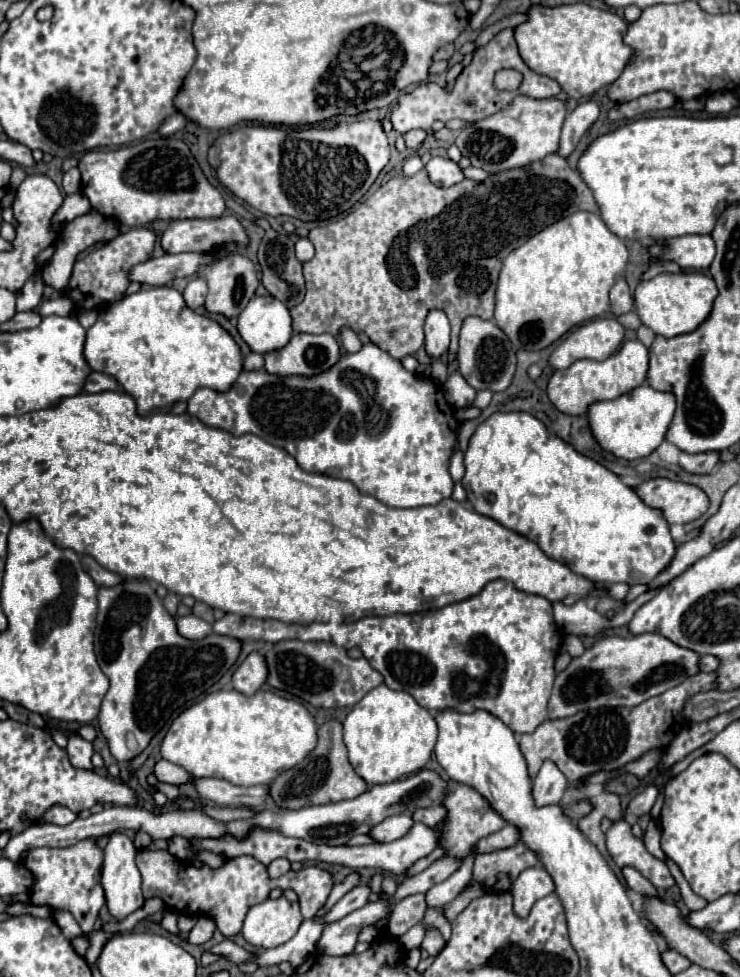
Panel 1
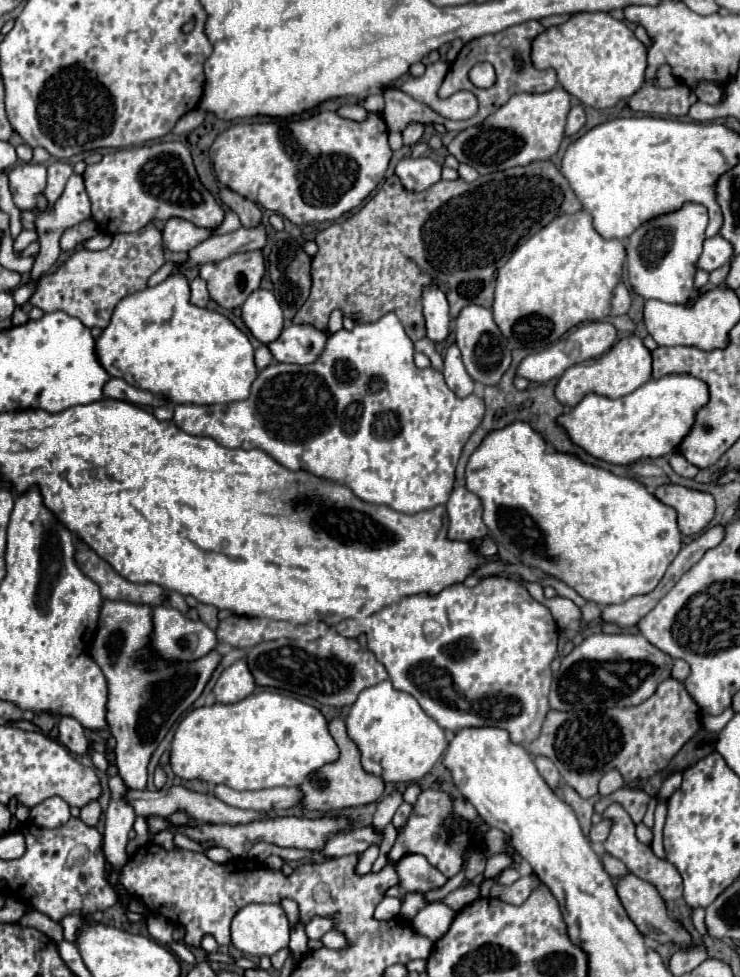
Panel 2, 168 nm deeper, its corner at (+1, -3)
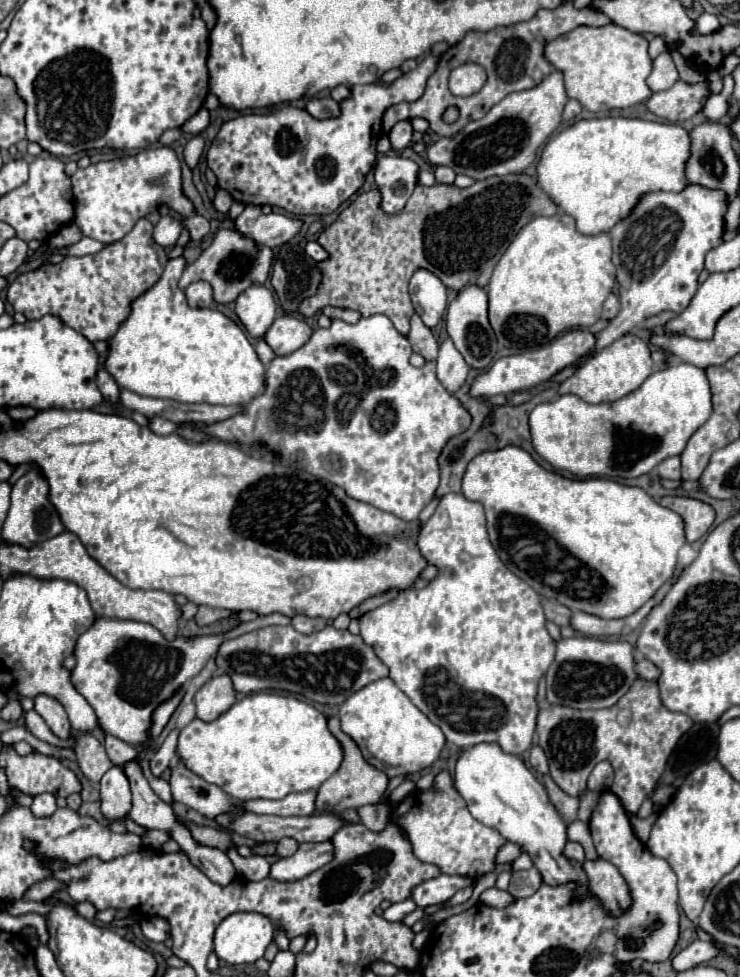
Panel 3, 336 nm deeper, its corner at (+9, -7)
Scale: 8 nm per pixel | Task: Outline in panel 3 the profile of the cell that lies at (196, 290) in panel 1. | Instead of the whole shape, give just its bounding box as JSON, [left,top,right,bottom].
[186,282,212,308]

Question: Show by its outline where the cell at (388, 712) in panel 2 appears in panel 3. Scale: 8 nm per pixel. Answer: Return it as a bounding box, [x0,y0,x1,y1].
[338,678,446,778]

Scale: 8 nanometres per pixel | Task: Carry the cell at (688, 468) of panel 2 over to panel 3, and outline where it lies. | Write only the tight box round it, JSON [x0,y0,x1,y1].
[658,456,680,480]

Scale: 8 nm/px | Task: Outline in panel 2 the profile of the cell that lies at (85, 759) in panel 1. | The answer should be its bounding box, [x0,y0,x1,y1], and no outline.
[58,716,88,754]

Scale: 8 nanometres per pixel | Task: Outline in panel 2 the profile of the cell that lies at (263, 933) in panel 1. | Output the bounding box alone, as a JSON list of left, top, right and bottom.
[232,904,290,956]

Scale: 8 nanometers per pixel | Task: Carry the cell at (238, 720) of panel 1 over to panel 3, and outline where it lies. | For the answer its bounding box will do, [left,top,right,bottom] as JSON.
[176,692,342,800]

